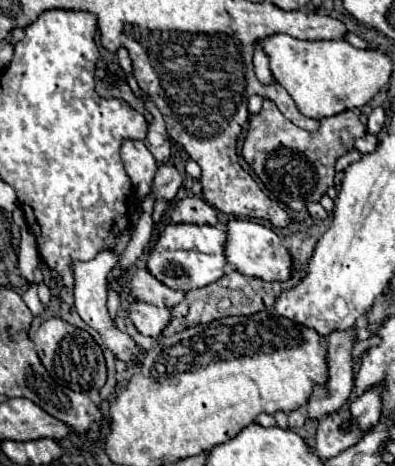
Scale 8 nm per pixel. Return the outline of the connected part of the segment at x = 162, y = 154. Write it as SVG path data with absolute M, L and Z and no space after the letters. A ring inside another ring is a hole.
M146 139L146 147L152 151L152 155L156 157L156 161L158 161L160 165L168 161L168 157L170 157L170 147L172 147L168 139L166 139L162 145L158 145L158 147L154 147L154 145L152 145L152 143Z

